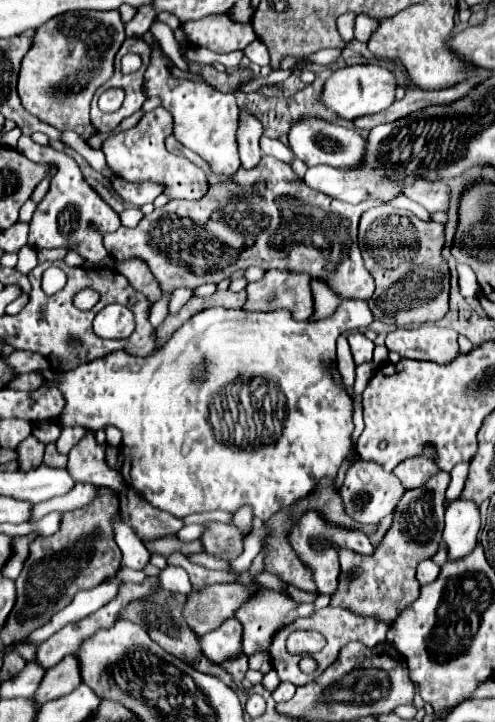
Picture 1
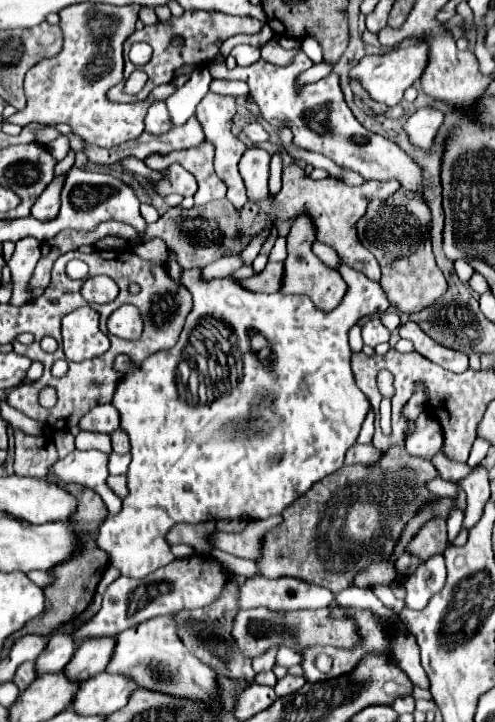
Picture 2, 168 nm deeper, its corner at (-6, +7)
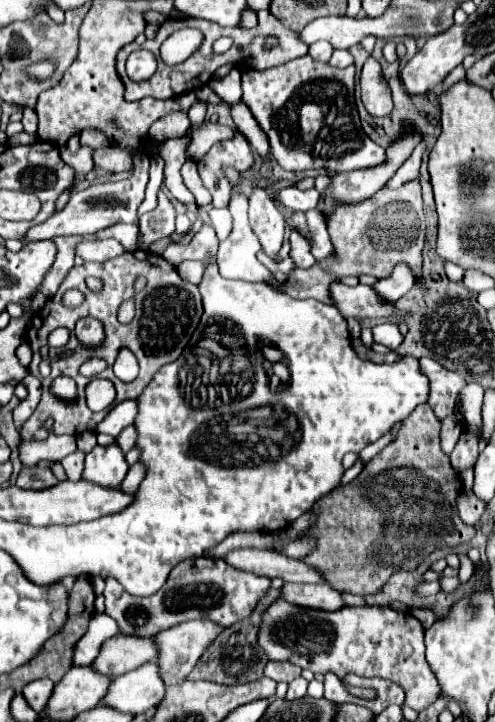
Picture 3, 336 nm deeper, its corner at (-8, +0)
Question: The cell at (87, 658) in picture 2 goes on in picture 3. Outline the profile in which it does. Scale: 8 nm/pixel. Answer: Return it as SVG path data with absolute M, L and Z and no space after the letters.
M118 634L112 640L104 642L100 656L92 662L92 668L100 674L120 676L146 662L156 660L158 660L158 648L152 638L140 640L136 636Z

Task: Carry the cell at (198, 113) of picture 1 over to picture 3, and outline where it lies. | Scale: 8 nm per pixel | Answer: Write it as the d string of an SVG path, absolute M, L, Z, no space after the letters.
M234 190L228 208L230 208L230 214L234 218L234 230L224 242L220 242L220 248L218 248L220 274L224 278L238 278L238 280L246 280L246 282L266 282L268 286L274 286L276 290L284 290L282 284L272 276L272 272L256 258L256 252L260 250L260 242L256 240L256 236L254 236L254 232L252 232L252 228L248 224L248 214L246 214L248 198L242 192Z

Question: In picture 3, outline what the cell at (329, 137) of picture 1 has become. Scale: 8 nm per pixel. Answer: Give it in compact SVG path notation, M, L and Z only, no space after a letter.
M300 56L284 66L268 68L262 72L246 70L242 72L242 102L250 108L260 128L268 136L270 156L284 168L292 172L324 168L328 172L344 172L344 170L360 170L372 168L386 160L384 150L374 144L362 130L358 120L358 108L354 102L354 64L348 68L334 68L326 62L316 62L312 56Z

